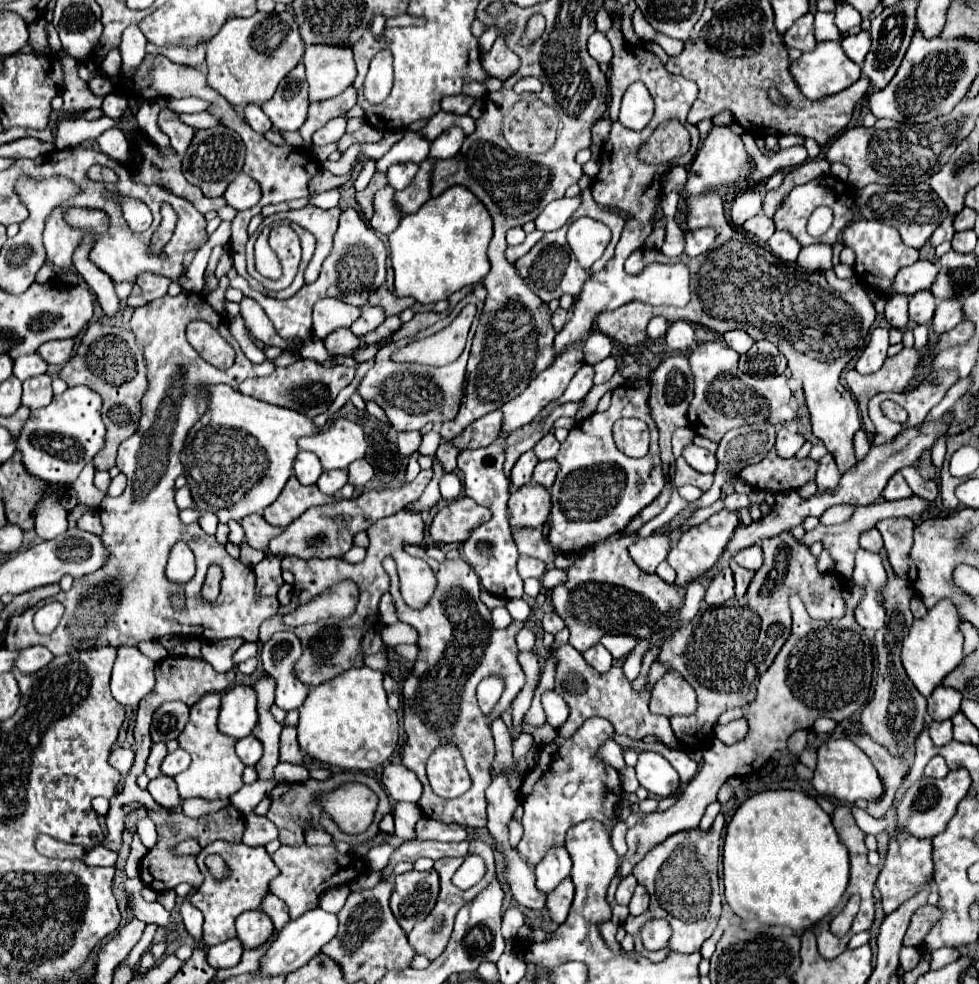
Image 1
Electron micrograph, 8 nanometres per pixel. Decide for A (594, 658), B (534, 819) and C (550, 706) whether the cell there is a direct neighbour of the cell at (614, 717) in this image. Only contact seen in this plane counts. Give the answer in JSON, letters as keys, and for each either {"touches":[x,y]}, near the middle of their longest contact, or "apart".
{"A":{"touches":[594,667]},"B":{"touches":[600,717]},"C":{"touches":[564,701]}}

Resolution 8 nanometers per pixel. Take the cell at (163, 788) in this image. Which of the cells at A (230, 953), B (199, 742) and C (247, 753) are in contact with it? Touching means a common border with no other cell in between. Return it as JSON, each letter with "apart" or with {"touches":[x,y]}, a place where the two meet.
{"A":"apart","B":{"touches":[177,789]},"C":"apart"}

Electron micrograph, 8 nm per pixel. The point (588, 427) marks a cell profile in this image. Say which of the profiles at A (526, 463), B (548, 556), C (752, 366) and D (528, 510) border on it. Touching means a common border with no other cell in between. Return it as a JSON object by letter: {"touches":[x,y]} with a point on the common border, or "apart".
{"A":"apart","B":{"touches":[552,546]},"C":"apart","D":{"touches":[550,506]}}

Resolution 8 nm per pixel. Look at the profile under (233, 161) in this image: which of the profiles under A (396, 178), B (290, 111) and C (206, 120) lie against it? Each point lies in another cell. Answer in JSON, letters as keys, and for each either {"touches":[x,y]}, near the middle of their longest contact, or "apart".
{"A":"apart","B":"apart","C":{"touches":[210,127]}}

